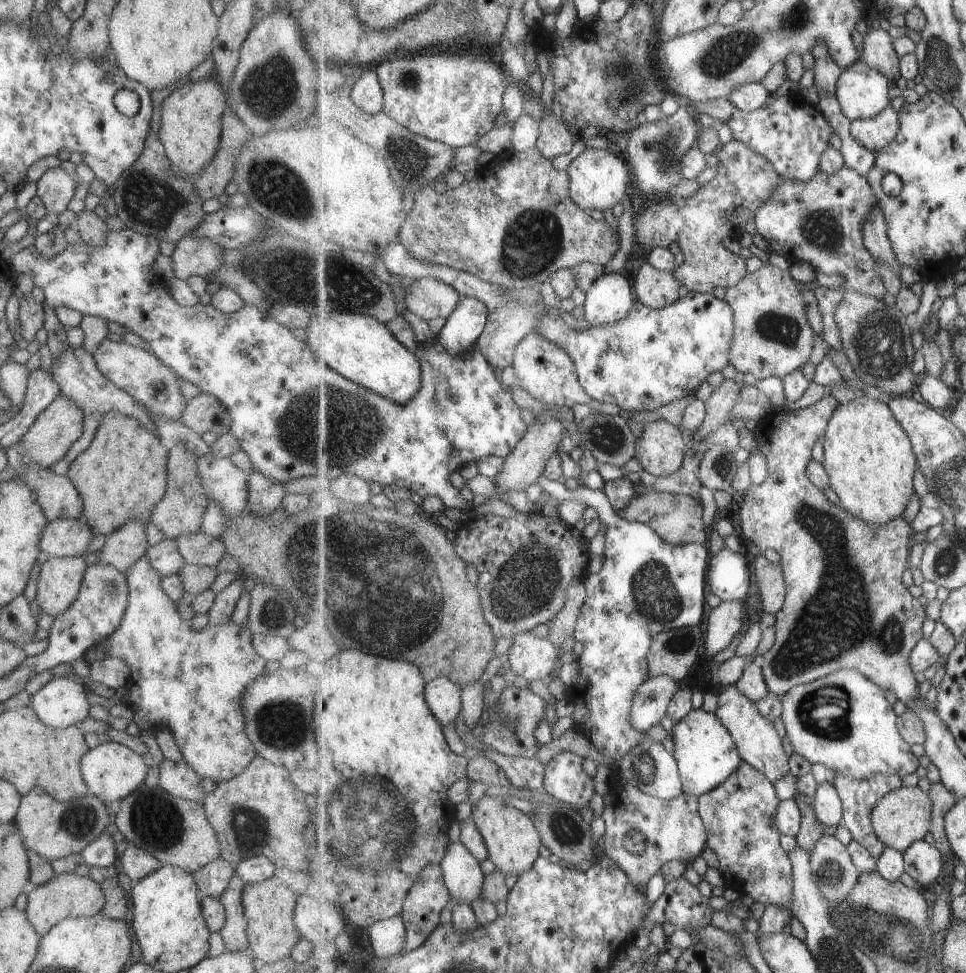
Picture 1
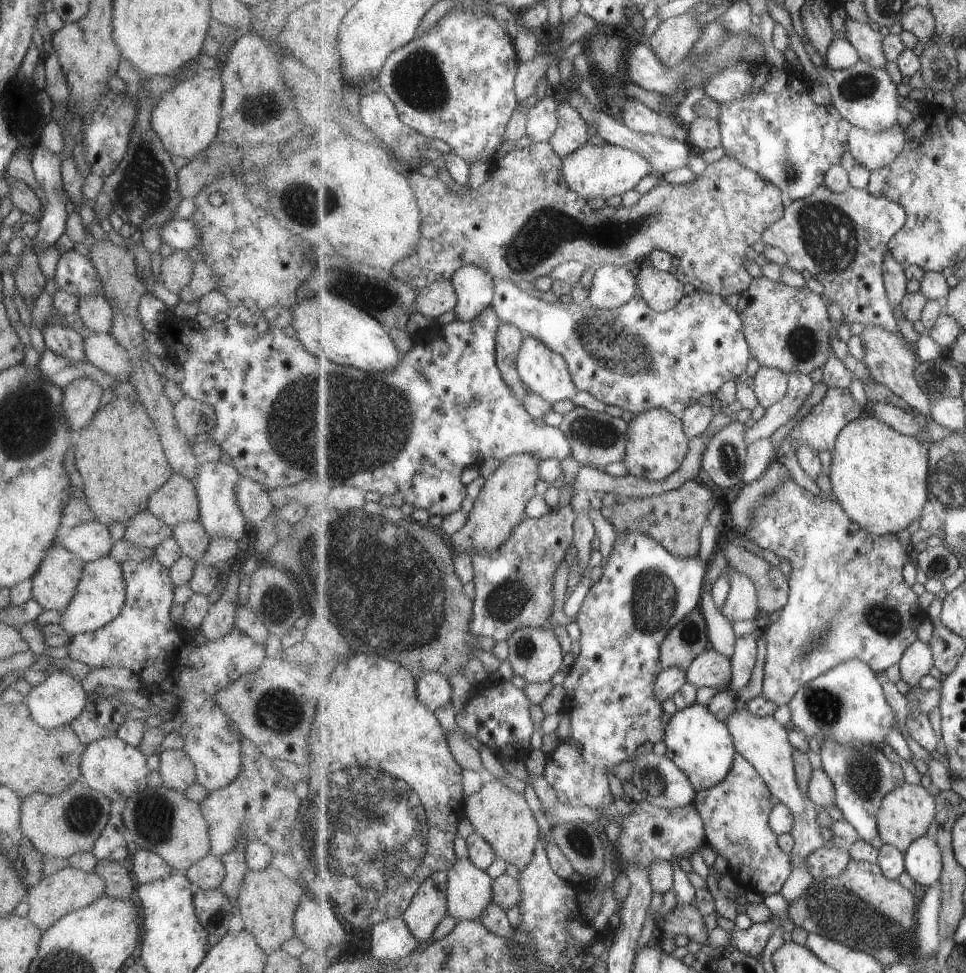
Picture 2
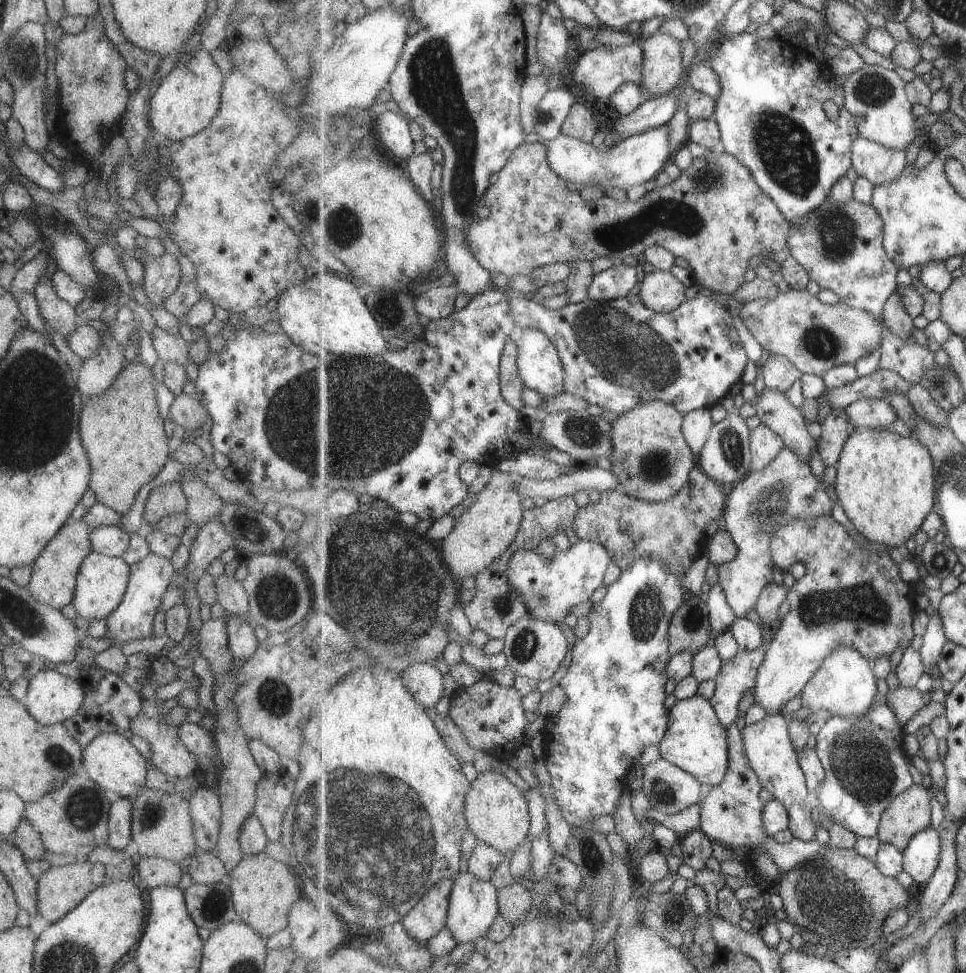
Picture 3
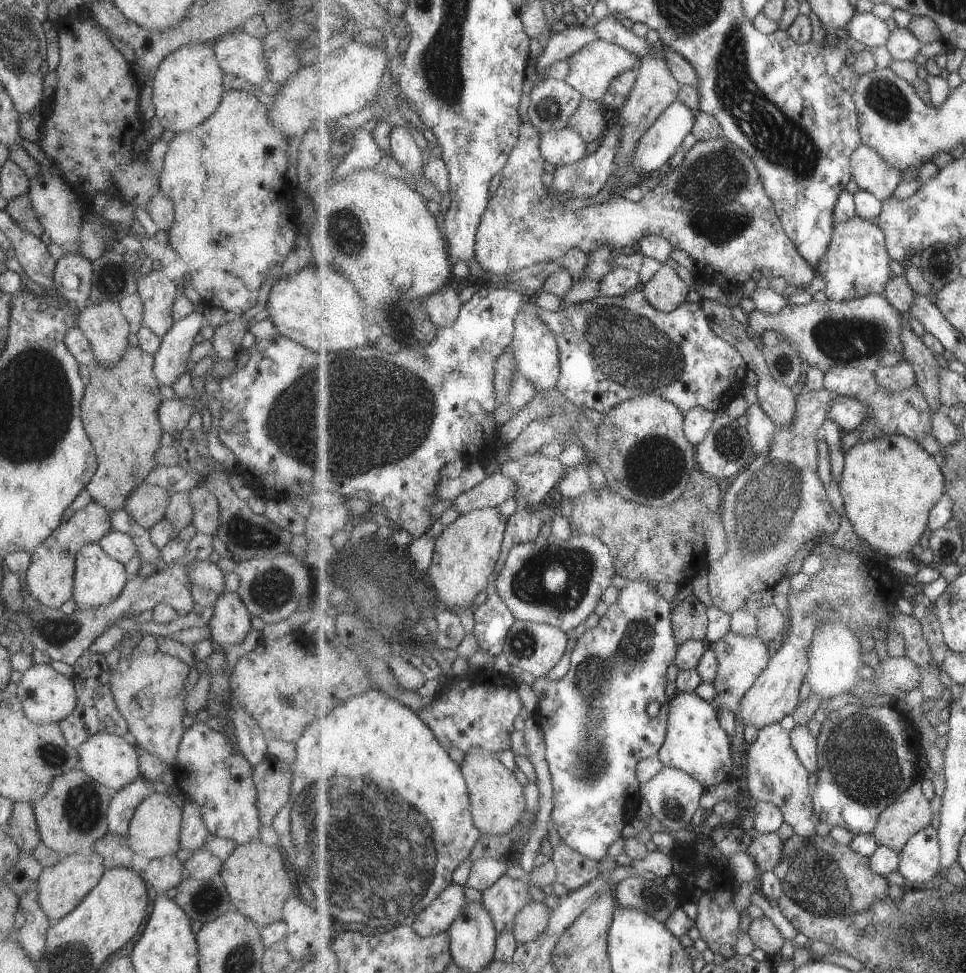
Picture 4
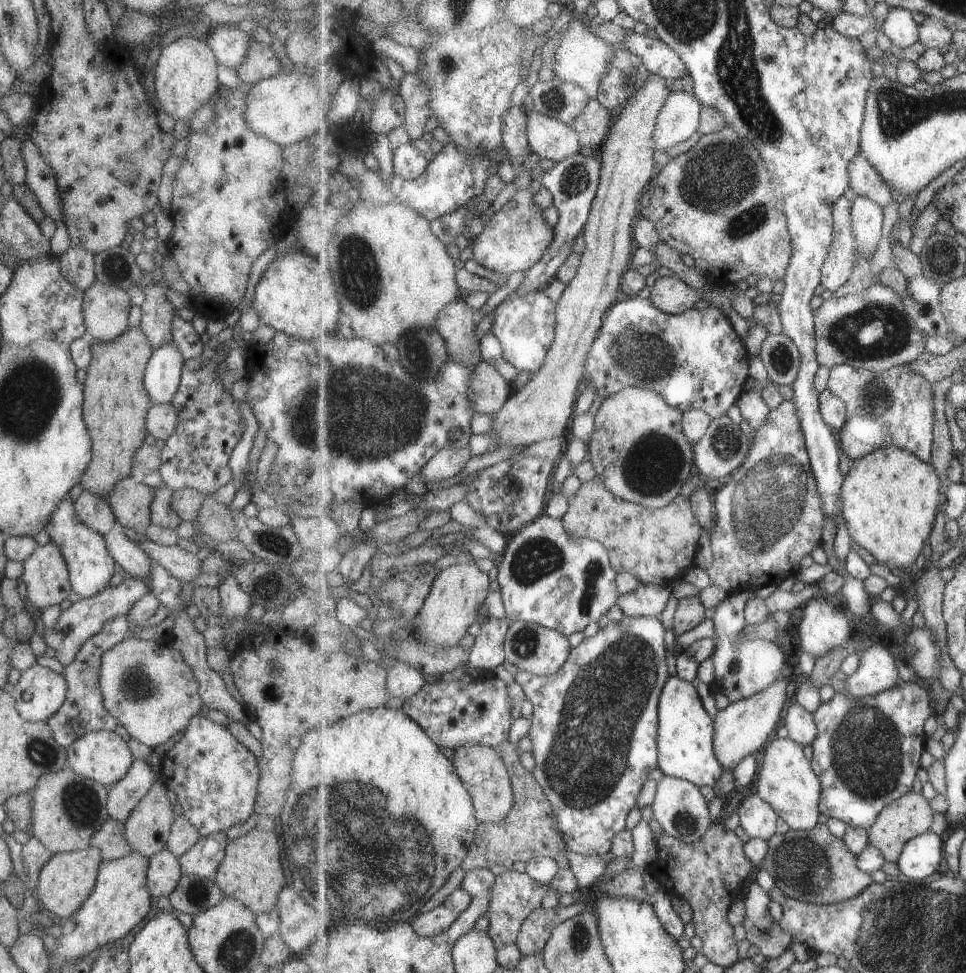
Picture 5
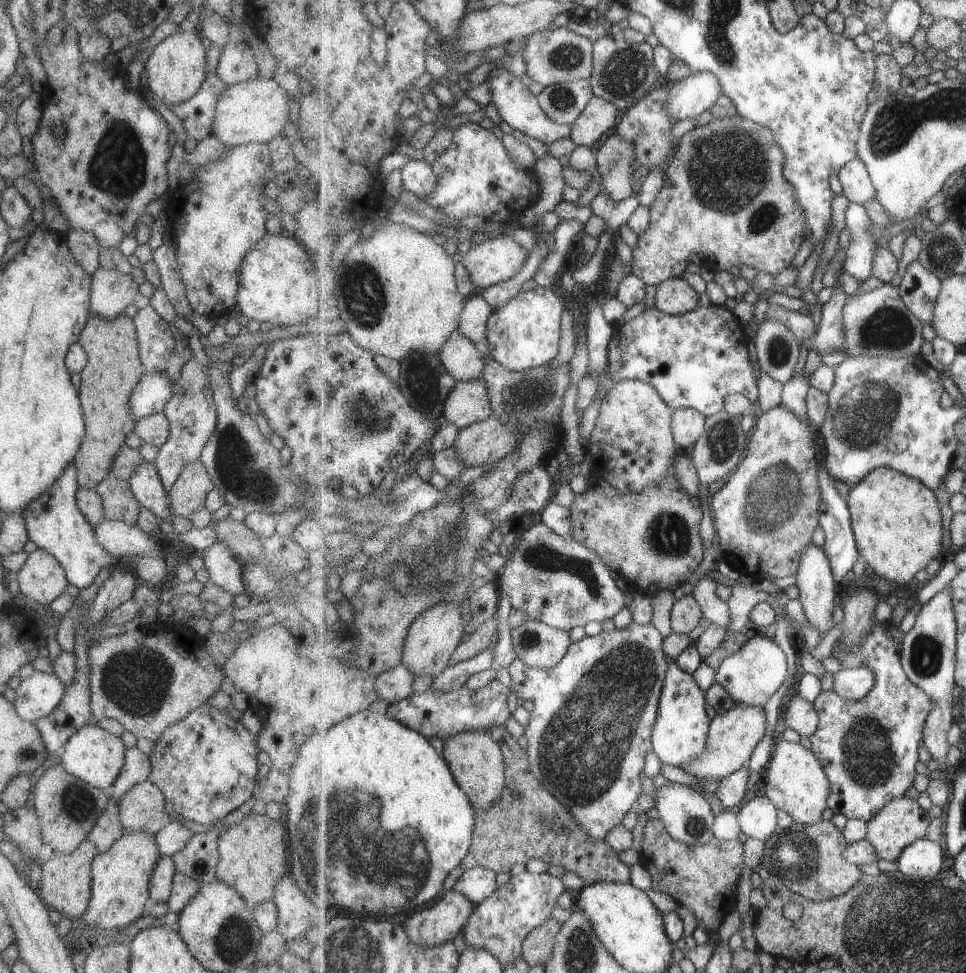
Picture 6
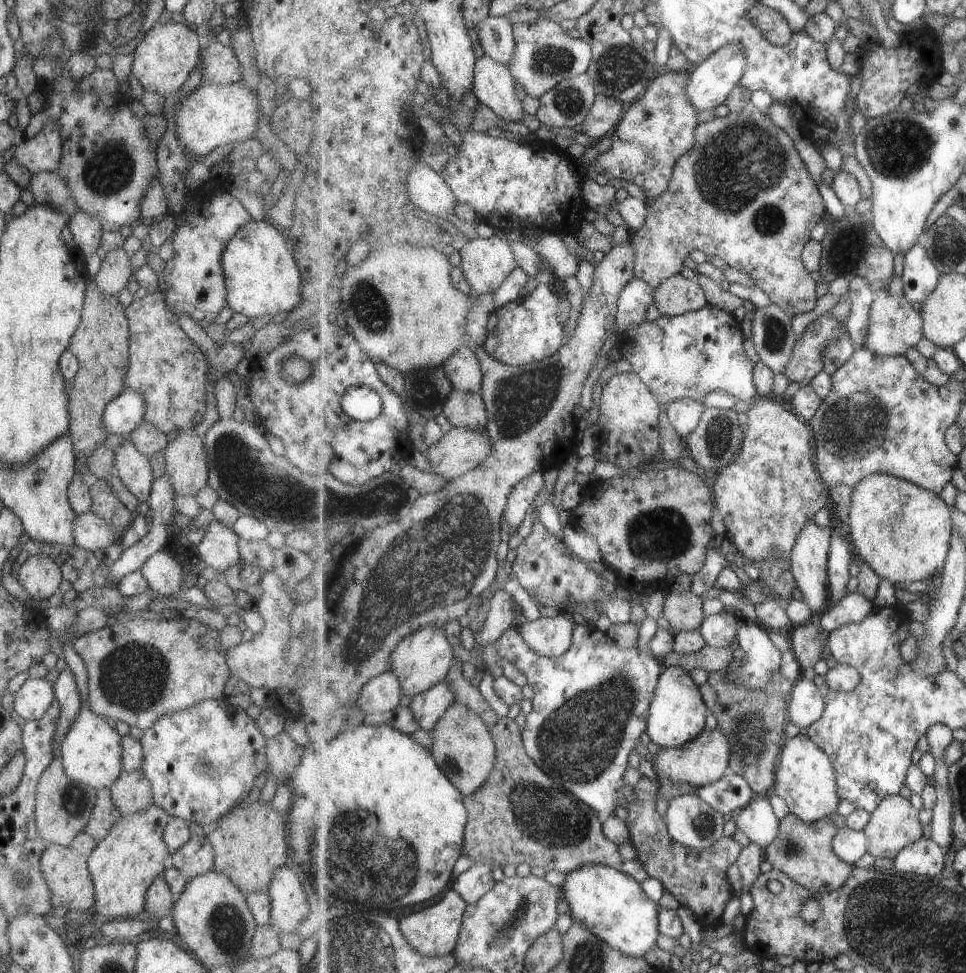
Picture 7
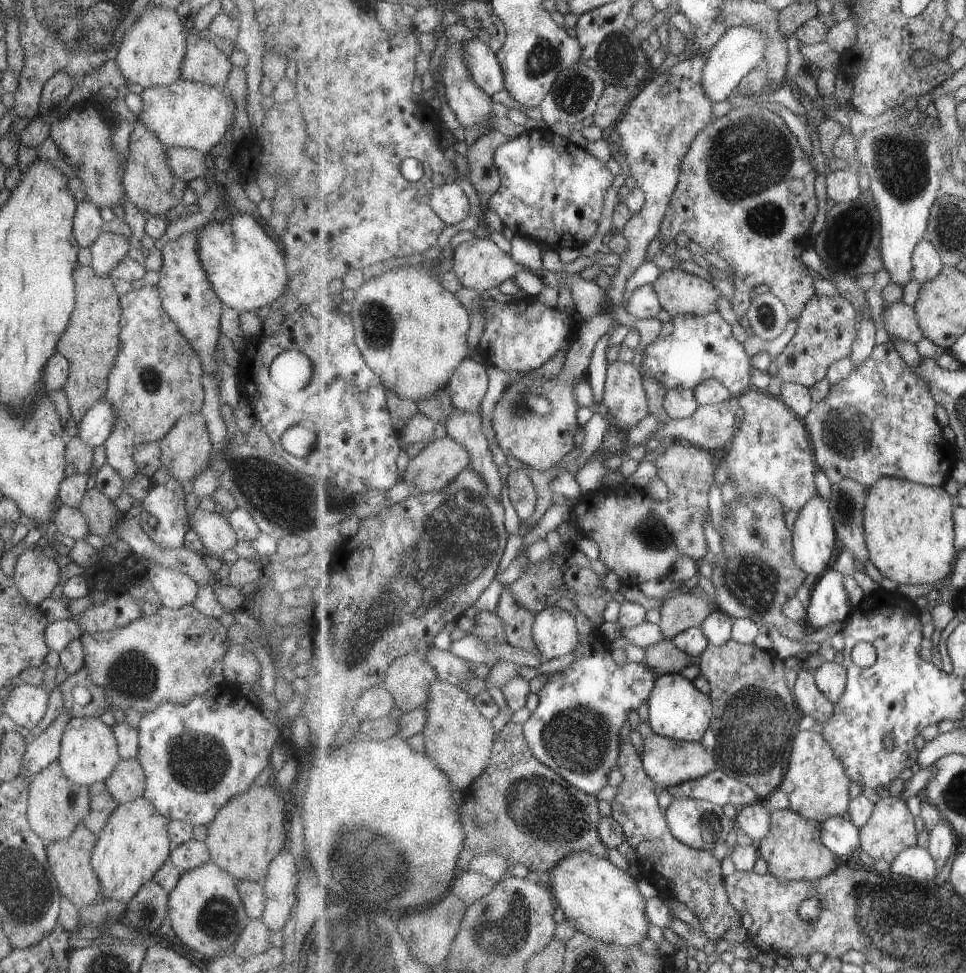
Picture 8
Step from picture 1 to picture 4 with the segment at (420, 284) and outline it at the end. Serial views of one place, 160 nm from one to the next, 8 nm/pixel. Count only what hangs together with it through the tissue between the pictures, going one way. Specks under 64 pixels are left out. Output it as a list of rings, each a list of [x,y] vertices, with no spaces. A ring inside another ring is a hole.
[[[451,285],[444,286],[425,302],[426,311],[439,328],[450,327],[459,318],[463,301],[462,294],[457,294],[457,290],[453,290]]]

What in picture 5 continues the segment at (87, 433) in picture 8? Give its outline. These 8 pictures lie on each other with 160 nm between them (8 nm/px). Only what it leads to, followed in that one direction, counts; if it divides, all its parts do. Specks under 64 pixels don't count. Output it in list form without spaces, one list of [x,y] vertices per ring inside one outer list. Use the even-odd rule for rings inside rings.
[[[171,342],[152,350],[142,376],[142,389],[151,404],[170,403],[177,392],[184,358]]]

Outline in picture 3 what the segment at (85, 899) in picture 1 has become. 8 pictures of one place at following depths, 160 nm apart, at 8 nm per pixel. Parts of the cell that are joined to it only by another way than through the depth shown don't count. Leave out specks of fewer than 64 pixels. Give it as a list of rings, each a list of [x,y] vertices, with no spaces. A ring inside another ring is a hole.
[[[79,859],[64,866],[49,867],[36,879],[36,909],[47,923],[54,923],[65,916],[89,891],[106,882],[104,866],[98,862]]]

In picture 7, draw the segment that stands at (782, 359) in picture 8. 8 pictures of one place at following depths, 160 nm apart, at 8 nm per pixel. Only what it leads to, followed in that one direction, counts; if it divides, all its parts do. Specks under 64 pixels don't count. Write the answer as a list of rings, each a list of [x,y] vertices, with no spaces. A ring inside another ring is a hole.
[[[829,312],[811,321],[795,343],[793,354],[782,370],[782,376],[804,387],[824,370],[824,351],[844,332],[845,323]]]

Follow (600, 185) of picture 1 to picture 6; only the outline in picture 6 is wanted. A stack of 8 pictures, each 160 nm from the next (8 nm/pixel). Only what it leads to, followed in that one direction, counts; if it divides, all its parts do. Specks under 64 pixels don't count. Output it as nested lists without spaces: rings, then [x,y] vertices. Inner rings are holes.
[[[493,67],[485,81],[490,85],[493,95],[491,101],[494,103],[496,110],[502,120],[507,122],[513,129],[517,129],[547,145],[551,145],[560,138],[565,138],[565,136],[569,137],[572,133],[572,125],[562,125],[547,117],[547,114],[541,108],[538,96],[533,96],[529,92],[529,88],[523,86],[521,79],[513,76],[509,70]],[[711,71],[691,74],[671,86],[668,111],[676,120],[694,118],[709,110],[723,95],[720,80]]]

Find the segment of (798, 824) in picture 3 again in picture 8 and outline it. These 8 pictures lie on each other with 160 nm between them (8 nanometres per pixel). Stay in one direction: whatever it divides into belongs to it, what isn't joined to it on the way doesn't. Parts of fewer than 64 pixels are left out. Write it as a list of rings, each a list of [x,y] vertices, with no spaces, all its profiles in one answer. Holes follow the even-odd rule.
[[[801,731],[797,735],[793,747],[789,772],[780,788],[786,792],[790,800],[790,808],[801,816],[822,823],[831,817],[843,817],[850,812],[849,788],[850,776],[841,757],[834,751],[833,745],[820,733]]]

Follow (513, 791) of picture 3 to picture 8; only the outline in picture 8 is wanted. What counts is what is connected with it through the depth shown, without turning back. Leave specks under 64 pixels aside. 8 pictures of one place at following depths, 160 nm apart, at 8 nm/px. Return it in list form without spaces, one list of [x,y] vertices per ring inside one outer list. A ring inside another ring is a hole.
[[[439,680],[432,684],[425,706],[428,712],[423,732],[426,738],[425,753],[449,775],[453,790],[466,792],[490,765],[492,752],[497,745],[495,728],[481,714],[471,695],[447,681]]]

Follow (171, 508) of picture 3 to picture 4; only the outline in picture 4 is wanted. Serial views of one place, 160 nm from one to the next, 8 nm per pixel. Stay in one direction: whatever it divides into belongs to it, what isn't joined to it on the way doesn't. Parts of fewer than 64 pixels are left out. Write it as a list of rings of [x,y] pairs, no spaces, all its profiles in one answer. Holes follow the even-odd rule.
[[[143,480],[135,489],[131,489],[127,493],[122,509],[141,528],[149,530],[153,523],[164,516],[169,495],[170,493],[163,488]]]

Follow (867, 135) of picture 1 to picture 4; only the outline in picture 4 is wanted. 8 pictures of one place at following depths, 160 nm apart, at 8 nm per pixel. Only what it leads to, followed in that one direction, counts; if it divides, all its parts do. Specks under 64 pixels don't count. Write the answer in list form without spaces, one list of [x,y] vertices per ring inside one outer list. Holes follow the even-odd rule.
[[[861,145],[852,156],[852,176],[859,188],[884,201],[901,184],[902,170],[891,166],[869,145]]]

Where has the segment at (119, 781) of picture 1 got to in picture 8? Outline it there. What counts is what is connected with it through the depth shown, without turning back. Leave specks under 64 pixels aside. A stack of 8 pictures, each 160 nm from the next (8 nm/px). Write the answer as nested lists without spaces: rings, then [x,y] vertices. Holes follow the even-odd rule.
[[[70,717],[64,724],[57,760],[65,778],[71,782],[86,787],[96,782],[104,782],[119,759],[112,727],[103,724],[100,717]]]

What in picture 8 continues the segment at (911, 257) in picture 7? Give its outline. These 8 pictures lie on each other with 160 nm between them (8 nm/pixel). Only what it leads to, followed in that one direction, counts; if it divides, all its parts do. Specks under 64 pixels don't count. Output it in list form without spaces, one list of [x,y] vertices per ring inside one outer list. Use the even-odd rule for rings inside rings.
[[[927,237],[917,243],[913,262],[912,278],[919,284],[932,281],[944,267],[939,251]]]

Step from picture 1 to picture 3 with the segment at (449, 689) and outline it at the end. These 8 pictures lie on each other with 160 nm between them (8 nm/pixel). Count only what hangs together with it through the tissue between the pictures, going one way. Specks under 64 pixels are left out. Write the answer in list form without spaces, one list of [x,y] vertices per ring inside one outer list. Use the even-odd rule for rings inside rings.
[[[431,662],[409,665],[401,676],[409,692],[427,709],[444,696],[443,674]]]

